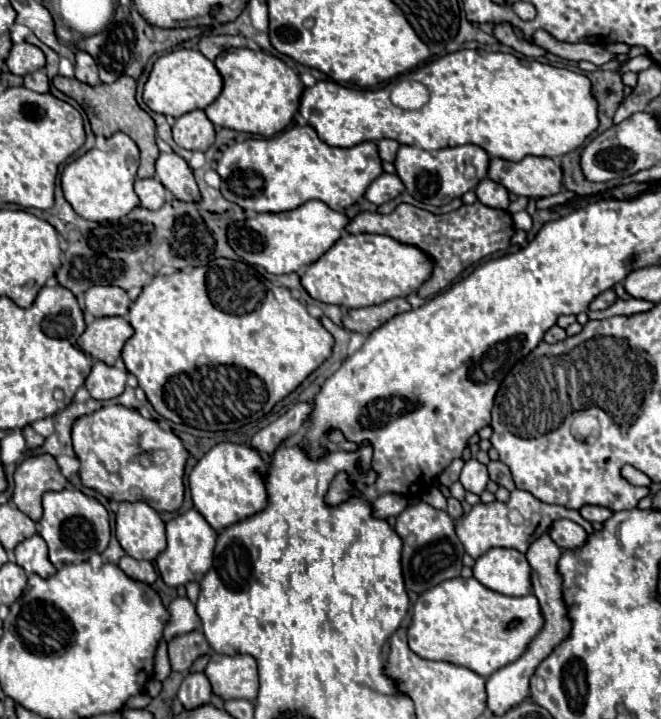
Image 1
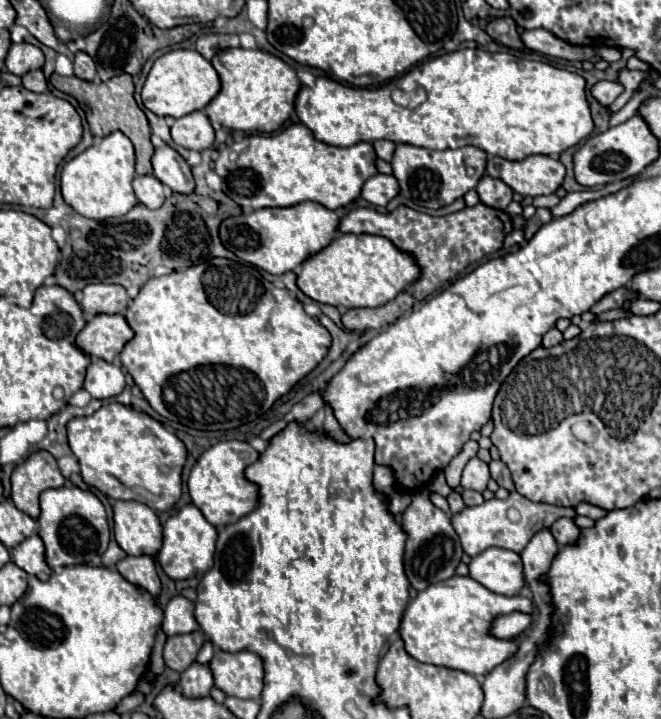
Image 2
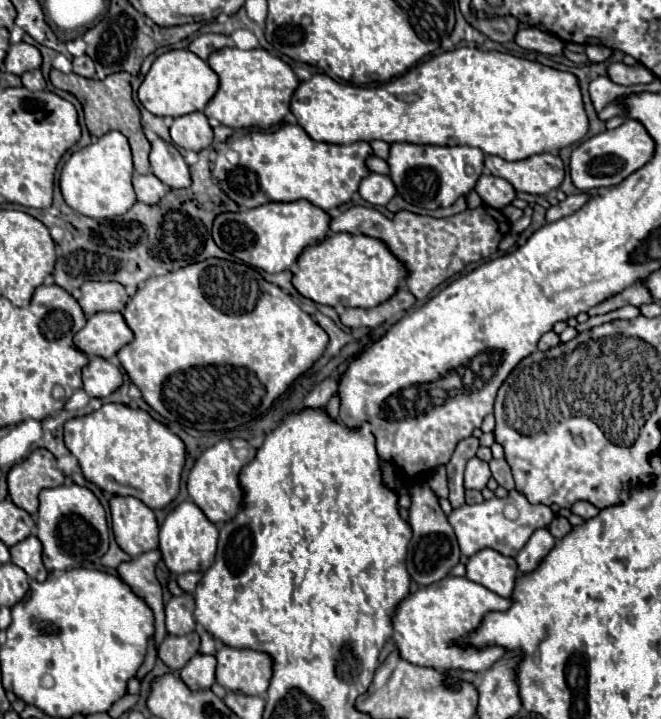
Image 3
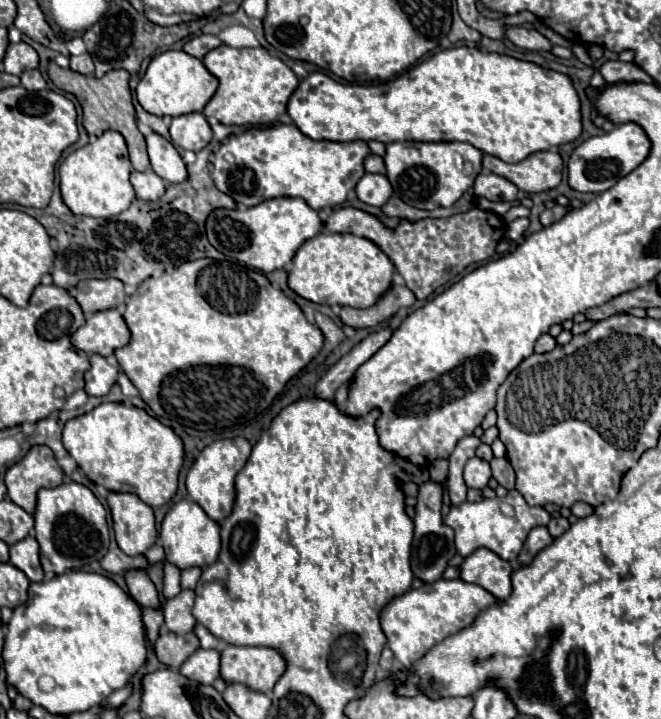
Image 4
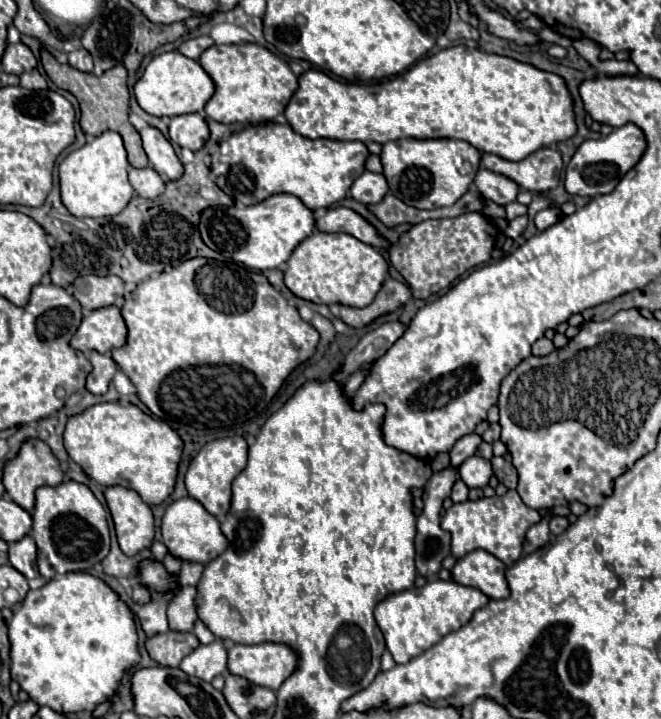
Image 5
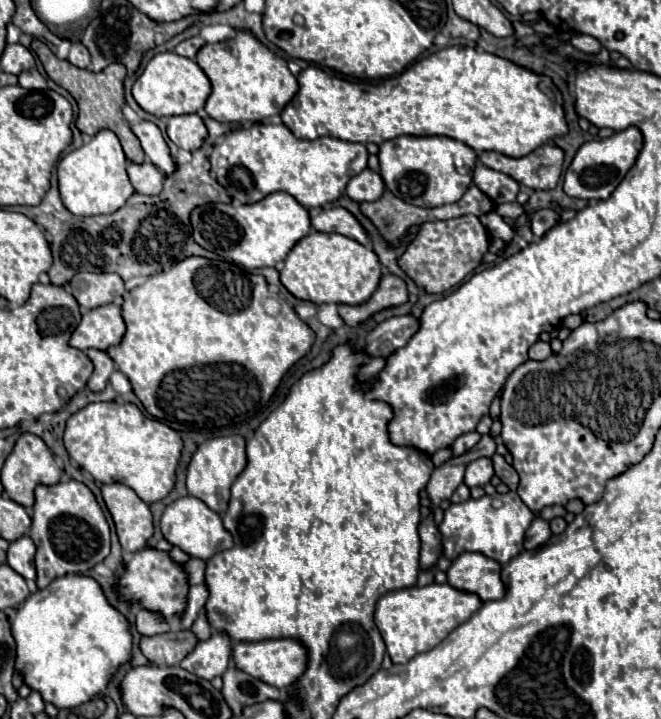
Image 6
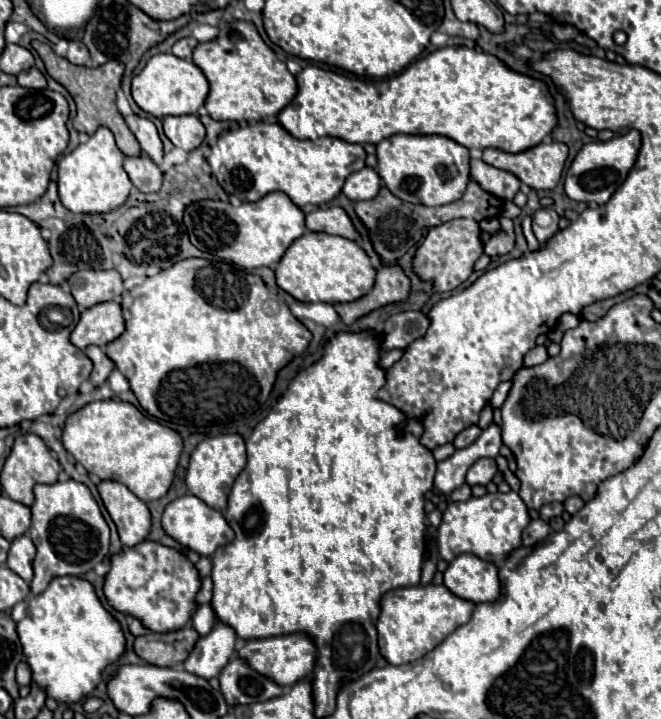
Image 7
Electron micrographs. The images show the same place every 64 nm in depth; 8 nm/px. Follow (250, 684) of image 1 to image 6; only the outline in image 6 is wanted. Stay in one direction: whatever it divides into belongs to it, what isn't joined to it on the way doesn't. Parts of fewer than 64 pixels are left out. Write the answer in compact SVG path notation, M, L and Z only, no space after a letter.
M290 638L262 640L262 642L236 642L232 648L232 662L236 668L280 690L294 684L302 676L302 672L306 670L306 660L308 660L306 648L300 642L290 640Z

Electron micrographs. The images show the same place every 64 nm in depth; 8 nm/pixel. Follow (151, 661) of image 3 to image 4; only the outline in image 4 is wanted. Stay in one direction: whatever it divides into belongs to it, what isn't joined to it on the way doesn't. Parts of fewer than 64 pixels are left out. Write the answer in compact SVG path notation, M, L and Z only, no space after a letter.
M144 608L144 624L148 628L148 640L150 646L154 646L156 638L158 638L158 630L162 626L162 610L152 610L152 608Z

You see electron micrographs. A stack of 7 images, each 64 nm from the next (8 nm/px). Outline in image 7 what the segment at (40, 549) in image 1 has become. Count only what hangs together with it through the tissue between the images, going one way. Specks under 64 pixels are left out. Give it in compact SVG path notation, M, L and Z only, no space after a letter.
M26 534L12 540L12 546L8 550L8 568L14 570L26 582L30 582L34 578L34 572L32 572L34 554L36 554L34 542Z

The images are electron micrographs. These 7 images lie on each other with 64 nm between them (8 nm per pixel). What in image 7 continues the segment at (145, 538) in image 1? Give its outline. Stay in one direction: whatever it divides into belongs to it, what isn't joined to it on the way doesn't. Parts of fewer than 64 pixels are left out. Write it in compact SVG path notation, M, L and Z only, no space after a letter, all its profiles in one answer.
M104 480L98 484L102 502L118 528L122 546L132 548L140 544L150 532L150 510L148 506L130 492L124 484L114 480Z

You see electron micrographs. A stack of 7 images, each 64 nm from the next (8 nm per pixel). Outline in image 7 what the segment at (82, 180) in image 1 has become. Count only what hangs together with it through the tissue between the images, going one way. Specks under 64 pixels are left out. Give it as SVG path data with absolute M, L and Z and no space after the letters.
M98 128L86 144L80 144L58 162L58 194L62 204L74 214L104 214L122 206L132 190L132 182L122 168L124 154L108 128Z

